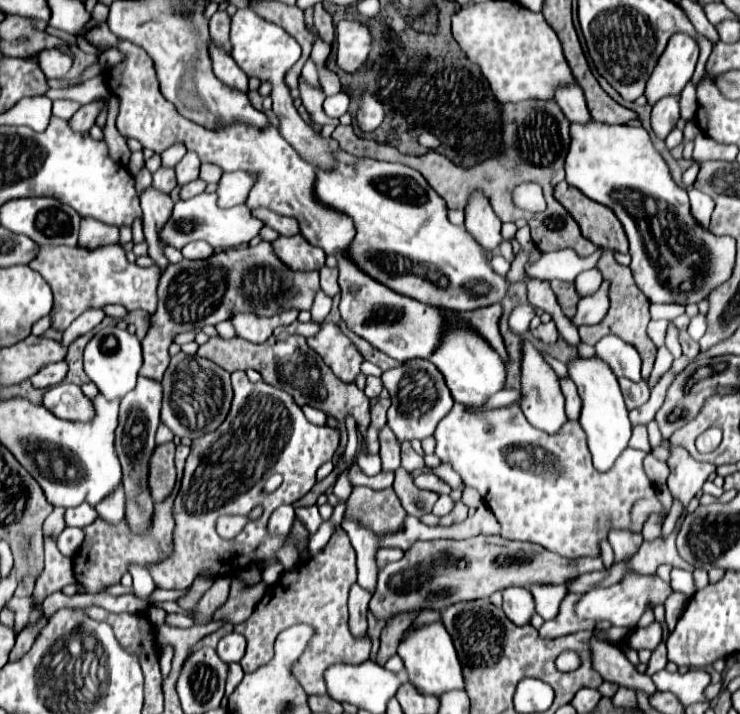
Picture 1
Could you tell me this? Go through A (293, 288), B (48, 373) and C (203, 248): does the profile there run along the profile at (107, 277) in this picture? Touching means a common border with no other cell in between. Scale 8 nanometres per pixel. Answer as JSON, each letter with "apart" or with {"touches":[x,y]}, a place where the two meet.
{"A":{"touches":[156,293]},"B":"apart","C":"apart"}

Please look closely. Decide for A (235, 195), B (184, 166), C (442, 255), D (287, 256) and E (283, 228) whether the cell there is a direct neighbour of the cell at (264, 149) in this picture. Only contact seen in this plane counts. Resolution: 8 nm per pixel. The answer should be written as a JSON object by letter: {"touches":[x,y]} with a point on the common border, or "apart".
{"A":{"touches":[246,173]},"B":{"touches":[197,154]},"C":{"touches":[333,209]},"D":{"touches":[312,244]},"E":{"touches":[279,213]}}

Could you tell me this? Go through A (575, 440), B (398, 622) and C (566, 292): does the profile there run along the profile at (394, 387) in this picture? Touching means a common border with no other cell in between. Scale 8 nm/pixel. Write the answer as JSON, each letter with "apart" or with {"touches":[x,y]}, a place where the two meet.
{"A":{"touches":[442,418]},"B":"apart","C":"apart"}

